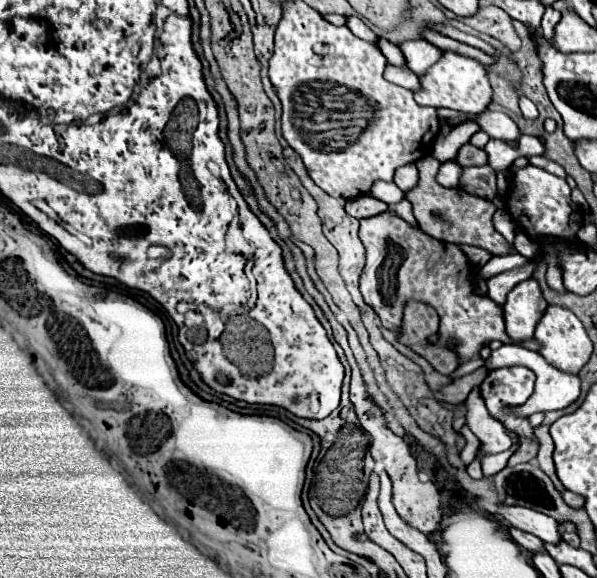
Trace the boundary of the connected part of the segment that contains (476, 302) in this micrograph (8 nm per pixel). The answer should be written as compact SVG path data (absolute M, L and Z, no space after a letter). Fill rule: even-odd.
M383 211L375 217L361 219L359 239L365 243L365 249L367 249L367 263L365 263L365 269L363 269L363 275L361 275L361 295L363 295L365 303L371 305L373 311L381 317L381 323L383 323L385 329L401 333L403 307L409 299L415 299L415 301L423 301L423 303L431 305L437 311L439 321L441 321L439 331L437 331L437 341L429 343L429 345L451 349L459 357L459 363L465 363L465 361L471 361L473 357L477 357L481 347L487 345L493 339L499 339L503 343L510 341L510 343L529 347L531 351L539 351L540 344L534 338L529 341L514 342L507 337L501 307L493 299L489 299L487 295L475 293L473 281L471 281L473 279L473 267L471 267L469 259L465 257L465 253L459 245L449 245L449 243L443 243L443 241L429 237L419 227L409 225L405 219L401 219L393 211ZM451 341L455 341L455 347L449 347Z

